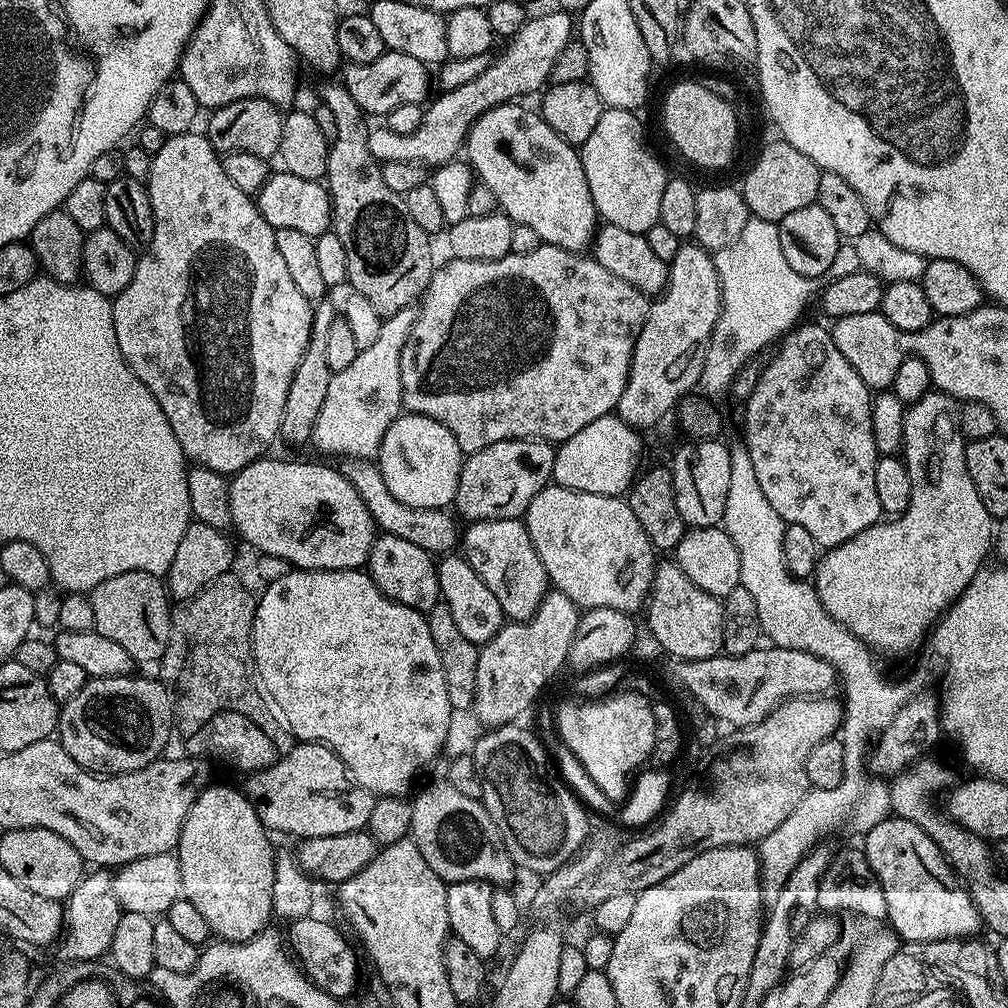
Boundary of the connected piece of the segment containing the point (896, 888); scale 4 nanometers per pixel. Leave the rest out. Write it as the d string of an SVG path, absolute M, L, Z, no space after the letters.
M893 815L887 820L878 822L878 826L871 828L863 840L864 853L886 898L887 923L892 923L889 924L891 931L895 932L901 941L913 940L920 946L931 940L972 938L977 935L976 931L981 931L982 921L970 894L952 871L947 858L940 853L940 847L917 824Z

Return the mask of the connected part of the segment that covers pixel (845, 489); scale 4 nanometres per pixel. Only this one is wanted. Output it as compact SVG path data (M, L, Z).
M806 324L797 327L775 349L775 351L777 350L776 357L768 365L766 363L763 365L754 390L749 394L747 400L743 401L744 437L742 437L742 442L748 449L750 462L754 466L758 482L762 485L762 494L766 494L770 506L774 506L774 510L778 510L785 525L802 526L813 536L814 542L820 545L821 549L827 550L836 548L842 542L854 538L854 534L862 534L862 530L879 524L882 520L882 513L878 506L878 493L874 487L874 466L878 459L878 453L874 446L874 426L870 422L873 393L864 385L862 378L858 378L854 366L850 366L850 362L846 362L846 358L842 358L842 350L838 350L838 346L834 346L831 331L827 327L823 328L820 324Z

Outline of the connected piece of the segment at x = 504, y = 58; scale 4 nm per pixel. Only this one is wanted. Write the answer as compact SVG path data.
M563 10L555 11L544 12L541 16L533 15L522 26L522 30L518 30L518 34L510 37L500 56L498 52L492 64L486 66L486 71L478 74L478 78L466 82L466 86L440 92L437 100L433 99L424 108L424 117L418 130L410 134L398 134L387 126L373 127L368 133L370 154L374 154L380 164L406 162L428 170L441 168L457 159L465 147L472 124L483 112L489 112L500 104L519 101L524 98L520 96L528 96L531 92L539 93L549 83L554 62L558 62L558 54L562 54L562 46L566 46L574 36L573 17Z

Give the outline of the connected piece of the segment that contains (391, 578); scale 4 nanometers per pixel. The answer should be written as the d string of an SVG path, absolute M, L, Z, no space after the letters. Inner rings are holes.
M380 534L372 543L366 571L382 594L394 602L427 614L441 599L436 566L437 561L426 550L422 550L422 546L414 546L414 542L406 542L406 538Z

